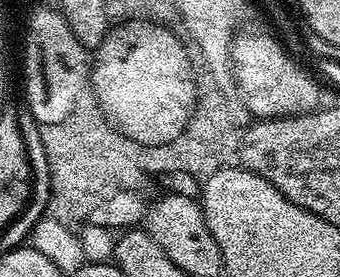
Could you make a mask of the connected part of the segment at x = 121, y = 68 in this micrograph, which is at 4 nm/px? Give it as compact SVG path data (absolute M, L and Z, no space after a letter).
M126 21L115 24L93 54L93 96L97 97L98 105L102 108L106 120L125 134L125 137L135 137L139 143L151 143L150 141L164 143L169 135L174 135L178 129L186 125L188 99L194 97L194 88L188 87L188 66L186 56L180 55L178 50L179 41L180 38L173 30L157 25L156 22Z

